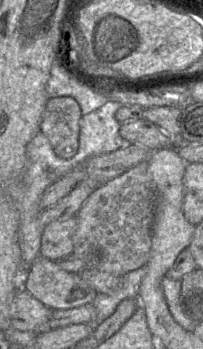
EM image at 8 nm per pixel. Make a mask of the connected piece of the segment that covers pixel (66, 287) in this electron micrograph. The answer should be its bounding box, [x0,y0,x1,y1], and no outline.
[23,256,97,310]

